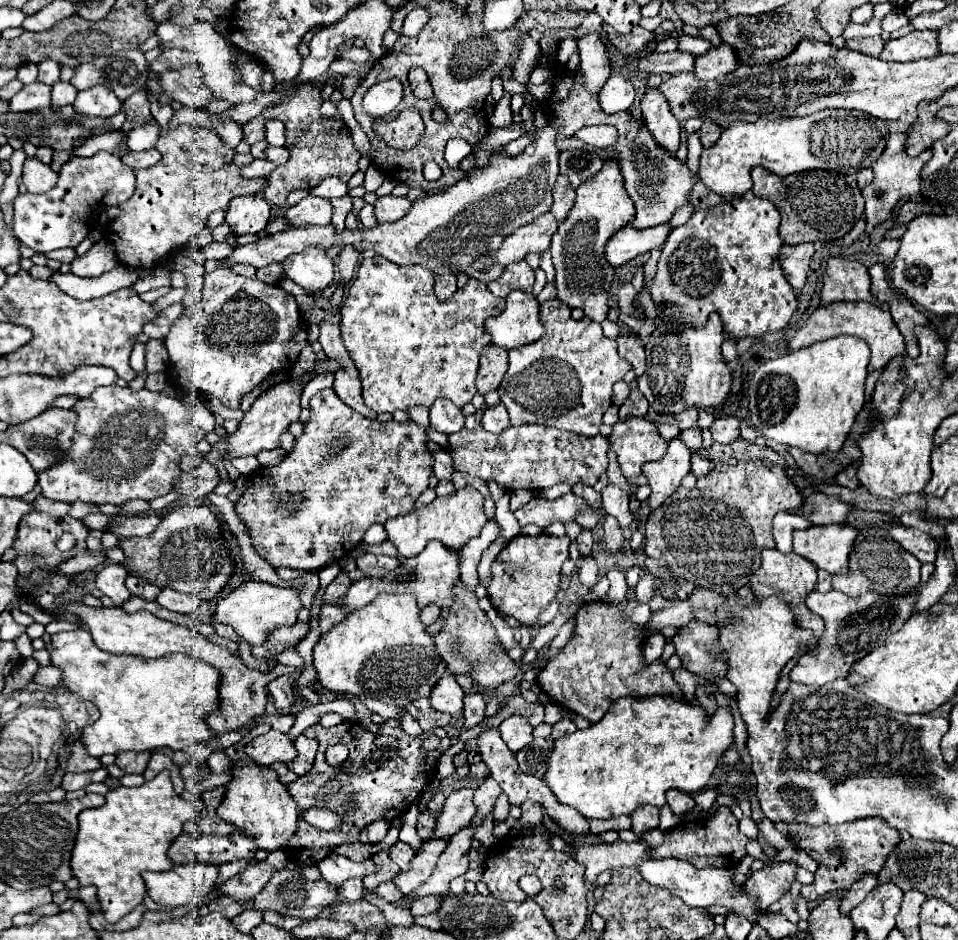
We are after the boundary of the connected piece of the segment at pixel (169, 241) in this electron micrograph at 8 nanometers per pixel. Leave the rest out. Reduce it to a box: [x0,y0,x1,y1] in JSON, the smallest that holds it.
[105,154,265,268]

